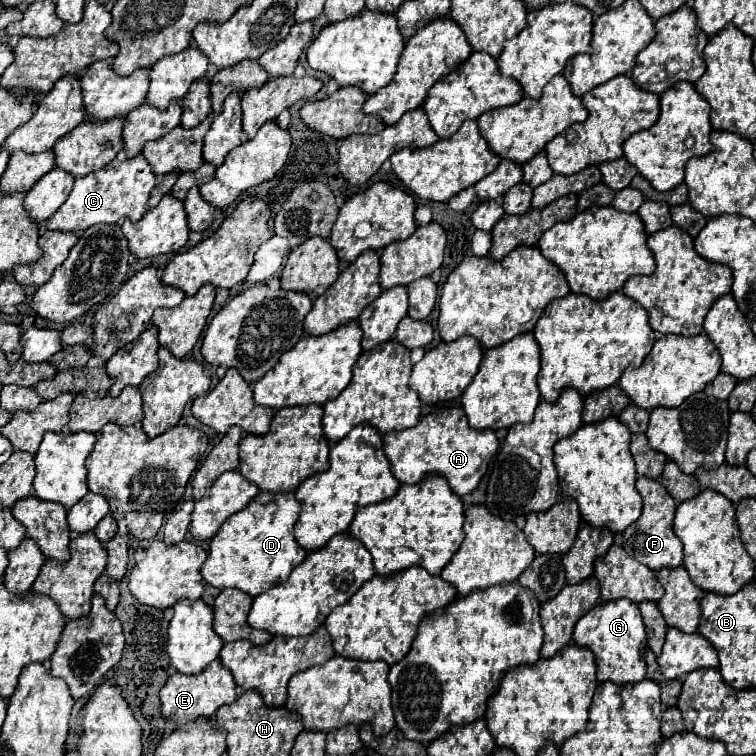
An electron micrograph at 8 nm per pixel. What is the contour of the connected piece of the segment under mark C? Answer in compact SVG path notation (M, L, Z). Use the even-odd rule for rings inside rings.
M140 154L116 166L106 166L102 170L90 172L90 176L74 180L74 188L68 200L54 216L48 218L46 228L62 232L84 232L94 224L116 224L120 218L138 222L148 210L148 194L154 186L156 178L150 174L150 166L146 166L146 160L142 160Z

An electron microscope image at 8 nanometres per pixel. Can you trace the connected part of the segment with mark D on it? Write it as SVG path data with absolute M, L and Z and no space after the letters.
M276 496L274 502L250 502L238 514L232 514L218 534L210 540L208 560L200 568L202 578L214 588L238 588L250 596L258 596L268 588L288 580L290 572L306 558L306 550L294 538L294 524L300 504L288 496Z

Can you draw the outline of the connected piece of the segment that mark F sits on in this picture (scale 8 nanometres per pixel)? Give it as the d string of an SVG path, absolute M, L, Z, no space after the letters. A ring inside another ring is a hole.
M638 478L636 480L636 490L640 492L640 496L644 500L644 508L642 508L640 518L634 524L630 524L624 530L624 534L620 534L620 546L634 560L638 560L640 564L648 566L654 572L658 572L662 568L678 568L678 566L682 566L682 542L672 532L672 520L674 520L674 512L676 512L676 502L670 498L670 494L666 494L666 488L656 480Z

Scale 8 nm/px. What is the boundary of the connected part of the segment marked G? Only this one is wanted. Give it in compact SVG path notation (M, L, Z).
M622 598L618 602L602 602L600 606L594 606L586 618L578 620L572 642L580 648L588 648L596 656L598 682L614 682L624 686L646 680L646 664L642 658L642 650L646 646L646 628L634 602L626 602Z

